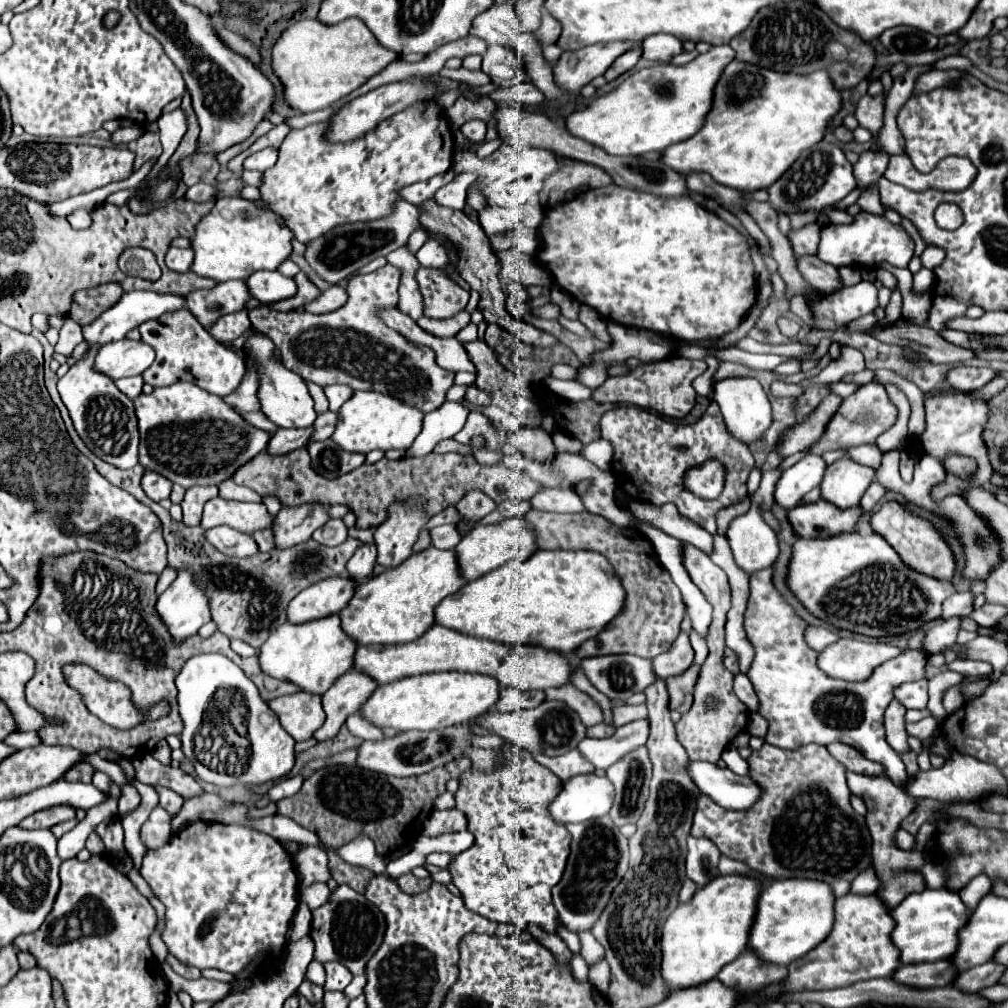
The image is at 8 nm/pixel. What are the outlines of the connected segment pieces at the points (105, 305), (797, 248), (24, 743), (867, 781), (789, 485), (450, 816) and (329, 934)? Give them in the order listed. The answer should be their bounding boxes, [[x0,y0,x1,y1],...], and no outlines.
[[69,283,123,325],[789,223,821,257],[5,731,41,749],[847,771,927,909],[775,455,827,509],[423,809,467,837],[313,885,385,975]]

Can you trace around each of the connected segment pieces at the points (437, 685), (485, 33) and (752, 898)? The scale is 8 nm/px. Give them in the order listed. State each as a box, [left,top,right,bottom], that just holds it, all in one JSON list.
[[361,671,499,731],[471,5,517,45],[661,875,763,989]]

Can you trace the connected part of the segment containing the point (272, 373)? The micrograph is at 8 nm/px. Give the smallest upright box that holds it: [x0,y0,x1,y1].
[243,329,317,429]

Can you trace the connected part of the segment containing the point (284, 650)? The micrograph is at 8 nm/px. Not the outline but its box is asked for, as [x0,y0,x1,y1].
[259,615,357,695]

